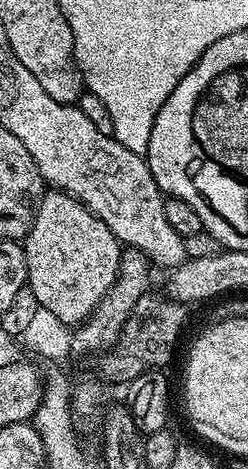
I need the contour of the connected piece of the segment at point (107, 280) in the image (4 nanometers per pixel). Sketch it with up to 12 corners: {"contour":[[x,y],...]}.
{"contour":[[45,192],[22,244],[39,307],[87,321],[120,242],[69,193]]}

